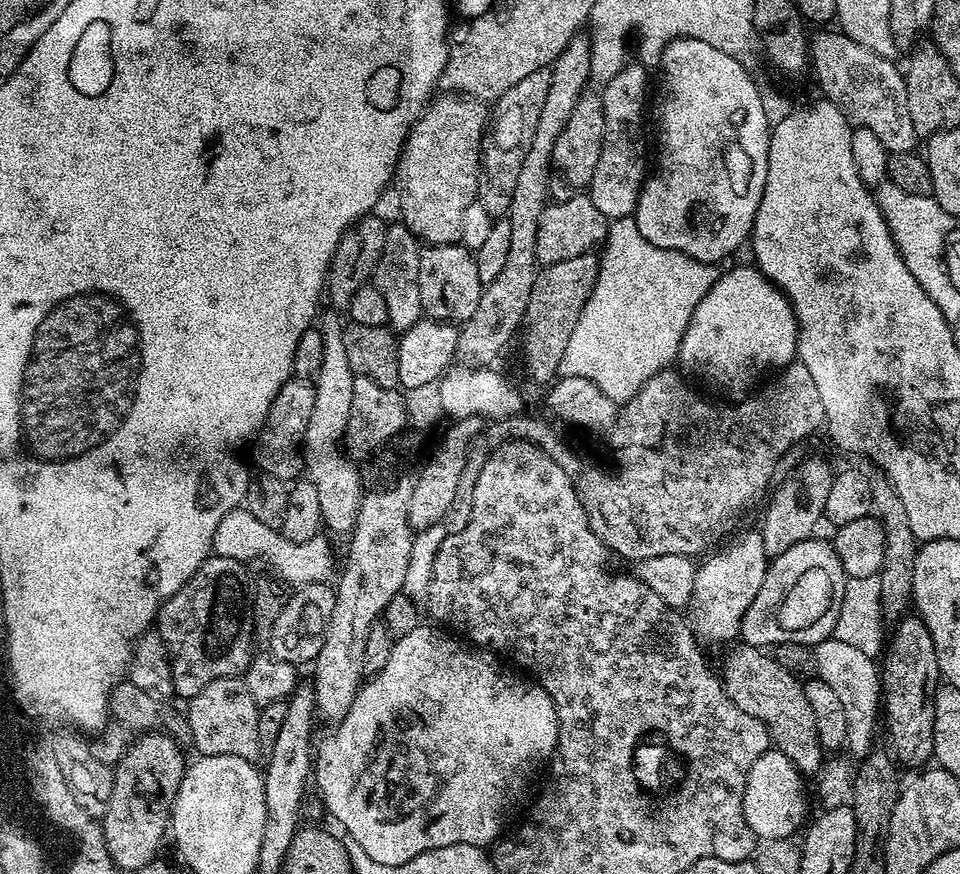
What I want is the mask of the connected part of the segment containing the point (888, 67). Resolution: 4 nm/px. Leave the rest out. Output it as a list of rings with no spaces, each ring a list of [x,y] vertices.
[[[820,30],[810,40],[810,68],[816,71],[823,99],[831,100],[848,117],[853,125],[874,130],[889,153],[911,152],[917,146],[918,135],[907,110],[905,73],[892,65],[886,56],[858,46],[839,30]]]

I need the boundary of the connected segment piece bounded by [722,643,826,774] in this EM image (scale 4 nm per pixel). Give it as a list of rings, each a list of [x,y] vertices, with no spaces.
[[[741,643],[732,652],[728,665],[722,671],[724,693],[746,714],[754,714],[766,726],[769,741],[775,751],[786,754],[790,762],[801,774],[819,773],[826,760],[825,749],[820,747],[816,733],[814,710],[810,710],[810,698],[806,698],[804,684],[788,668],[783,668],[776,660],[771,660],[767,651]]]

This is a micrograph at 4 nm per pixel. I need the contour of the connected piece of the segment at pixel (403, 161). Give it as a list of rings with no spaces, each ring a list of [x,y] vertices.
[[[452,94],[449,97],[449,100],[438,101],[429,112],[427,109],[413,124],[394,169],[395,183],[400,183],[399,219],[425,245],[457,243],[462,234],[462,214],[471,203],[478,200],[476,191],[480,185],[482,171],[480,157],[486,129],[490,124],[490,112],[475,98],[465,98],[460,94]]]

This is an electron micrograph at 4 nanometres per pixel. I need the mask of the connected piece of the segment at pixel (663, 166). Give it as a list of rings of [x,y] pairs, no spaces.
[[[683,38],[672,40],[660,53],[659,63],[664,64],[664,101],[660,104],[660,165],[656,173],[649,175],[640,192],[640,200],[636,204],[634,219],[636,225],[642,230],[642,236],[654,242],[654,246],[662,246],[670,250],[678,250],[690,258],[700,260],[704,264],[719,265],[740,243],[749,239],[752,224],[756,221],[756,211],[762,202],[762,194],[766,186],[768,173],[768,138],[770,125],[764,113],[764,97],[761,89],[756,89],[751,76],[744,70],[737,57],[726,54],[722,50],[714,50],[710,42],[685,40]]]

